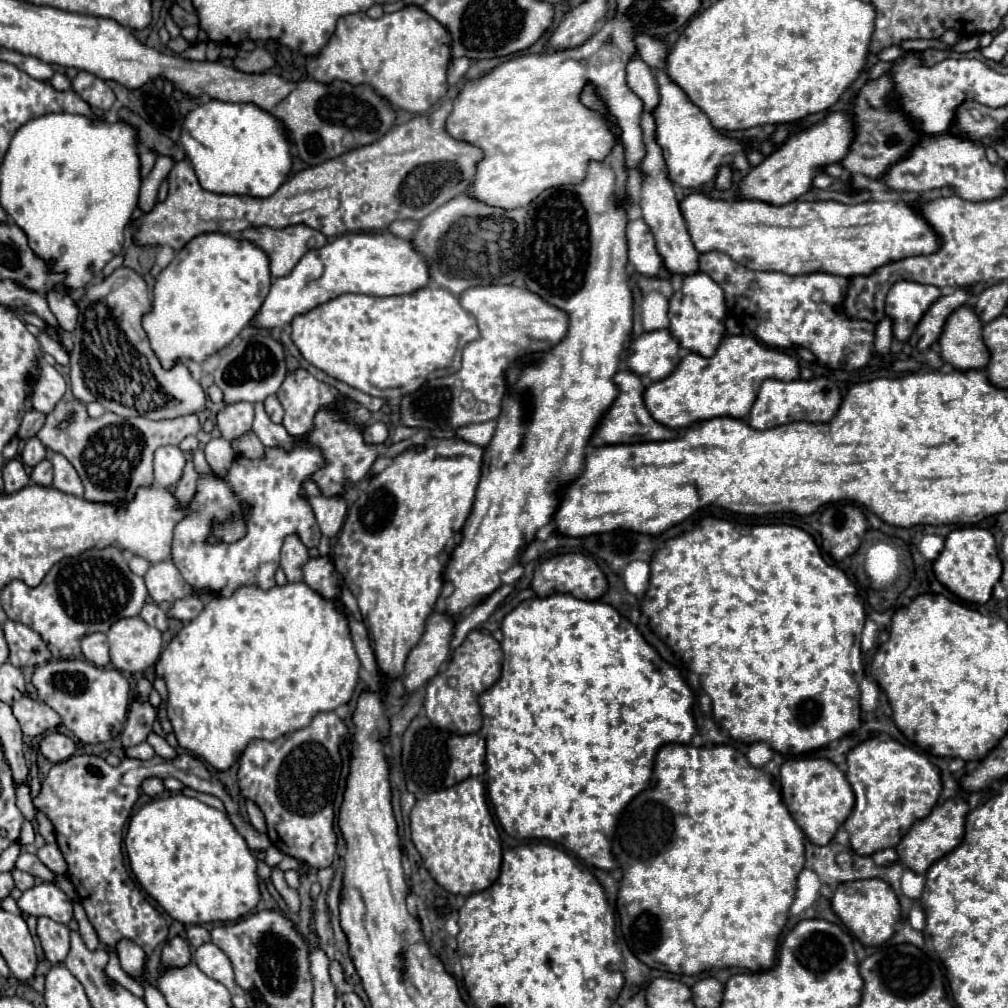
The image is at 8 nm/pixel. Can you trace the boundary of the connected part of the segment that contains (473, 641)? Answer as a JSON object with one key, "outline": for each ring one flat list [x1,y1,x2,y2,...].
{"outline":[[471,630,463,644,453,652,451,664,429,680,425,688,425,712,427,718,439,728,455,728,459,734,473,734,481,728,481,710,473,696,481,694,499,680,503,652,501,644,483,630]]}

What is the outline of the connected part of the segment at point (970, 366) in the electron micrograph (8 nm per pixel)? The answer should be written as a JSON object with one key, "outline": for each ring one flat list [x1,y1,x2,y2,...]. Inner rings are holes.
{"outline":[[969,306,955,310,939,338,941,356,955,370,981,370,989,364,989,350,981,338,981,322]]}

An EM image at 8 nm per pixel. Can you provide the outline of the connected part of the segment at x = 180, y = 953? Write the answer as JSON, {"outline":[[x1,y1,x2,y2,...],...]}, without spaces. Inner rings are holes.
{"outline":[[175,936,165,942,163,946,163,956,161,956,161,968,171,968,171,966,187,966,191,962,191,950,187,940,181,936]]}

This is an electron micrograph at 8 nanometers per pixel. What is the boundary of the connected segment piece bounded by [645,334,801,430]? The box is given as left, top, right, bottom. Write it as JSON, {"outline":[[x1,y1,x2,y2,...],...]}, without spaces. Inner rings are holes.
{"outline":[[725,336,711,358,689,352,665,380,645,388,645,404,651,416,667,428,687,428,693,422,711,418,745,418,755,402,759,386,767,378,797,380,801,366,787,352,767,348,755,336]]}

